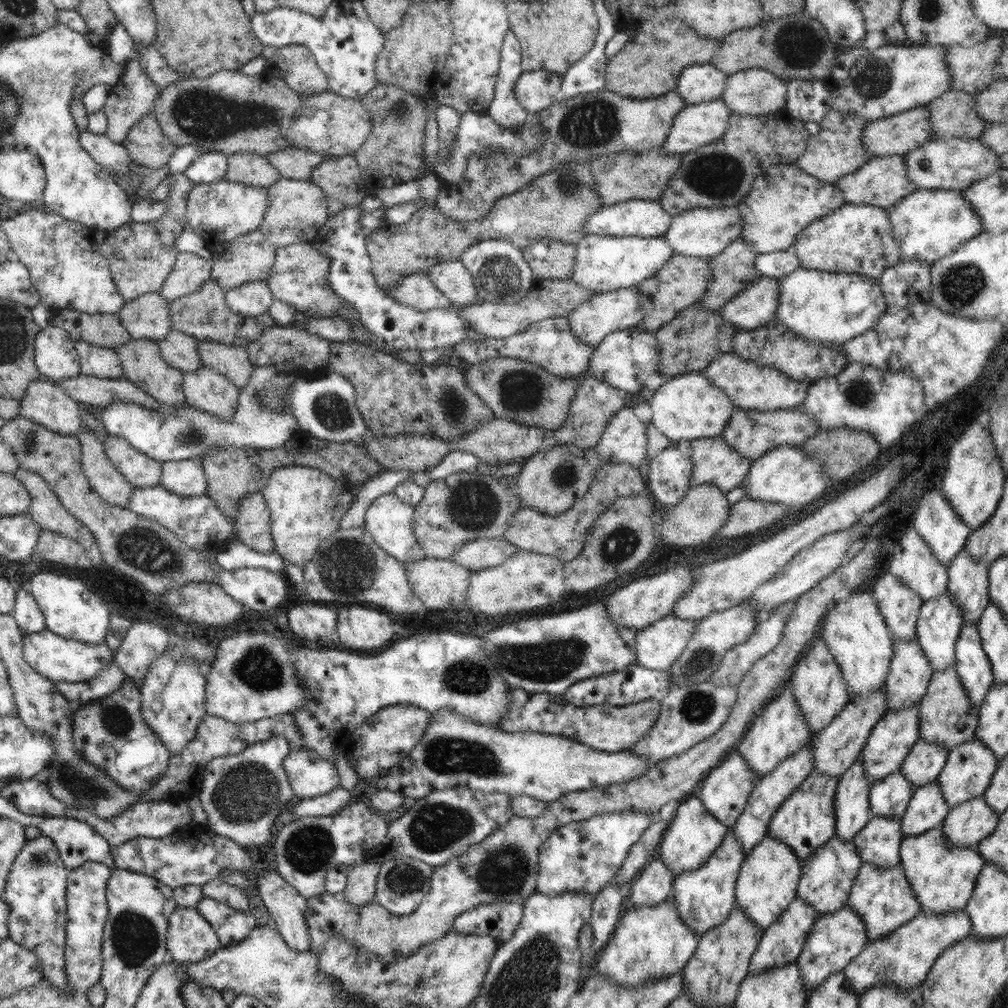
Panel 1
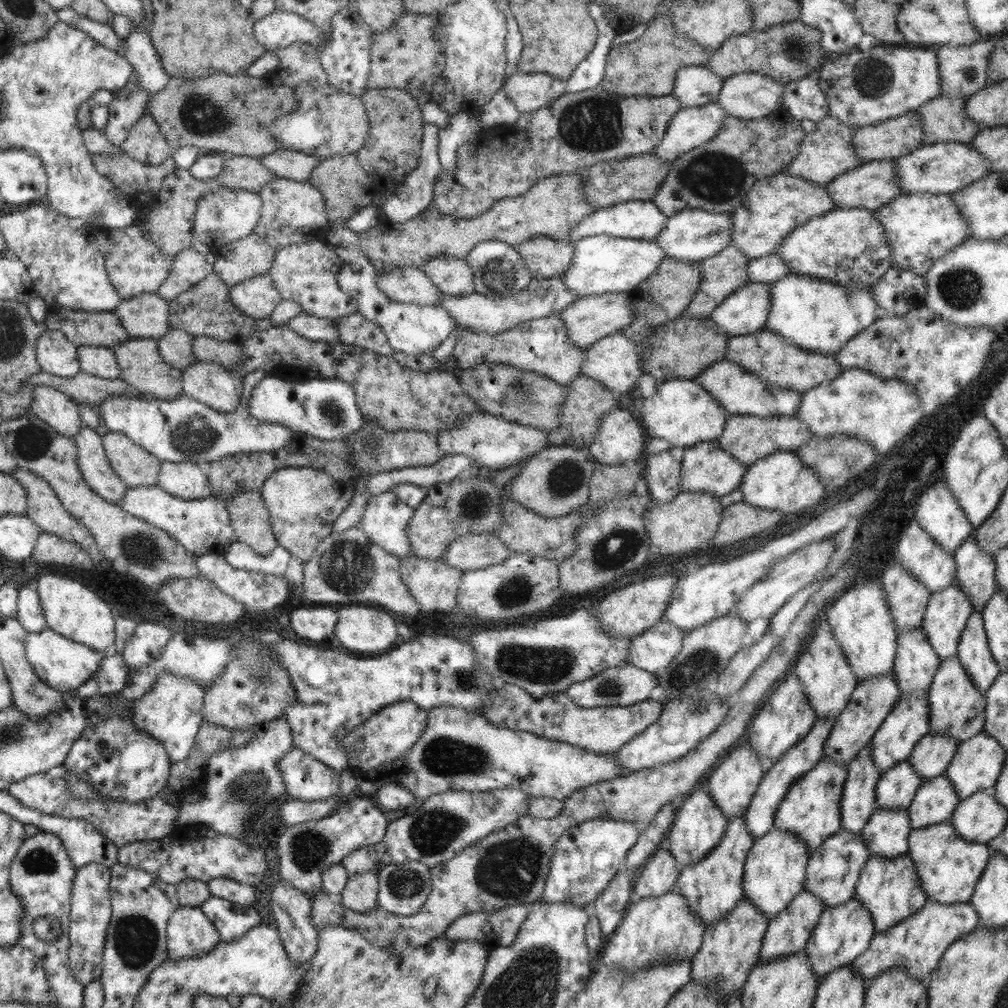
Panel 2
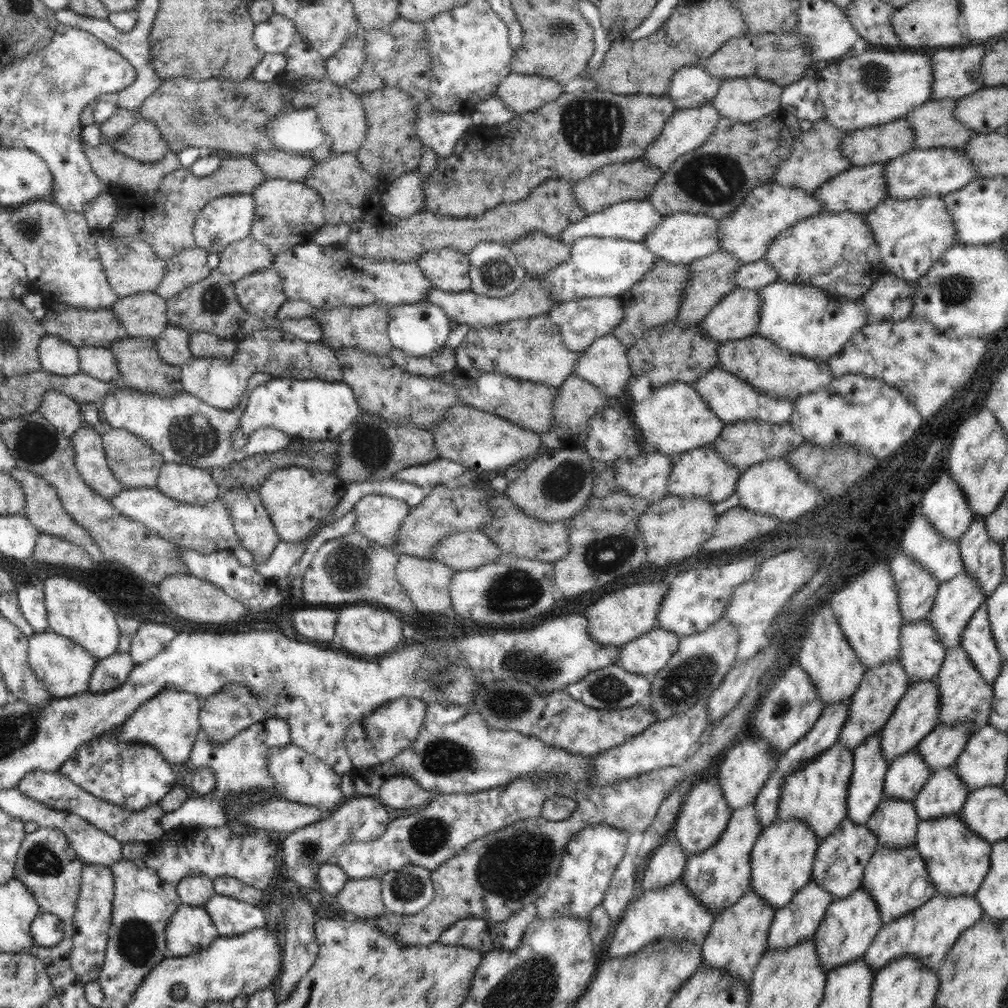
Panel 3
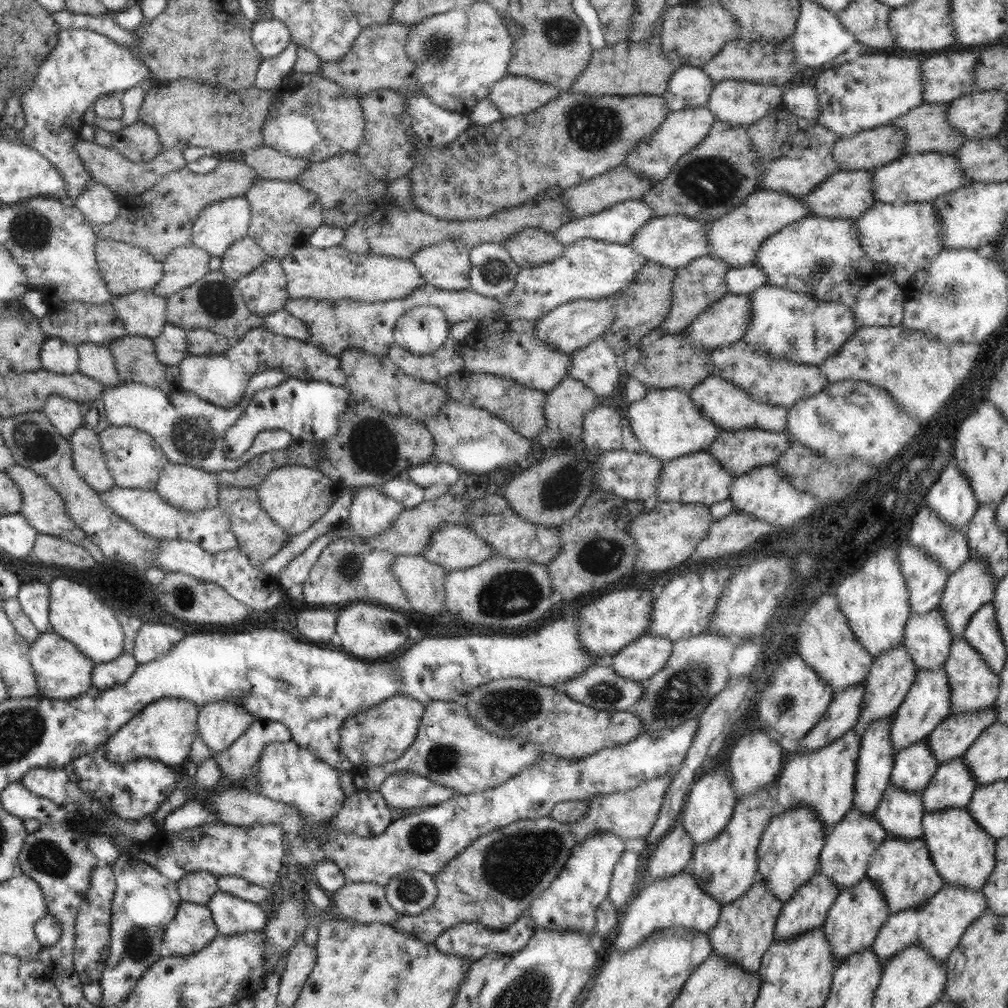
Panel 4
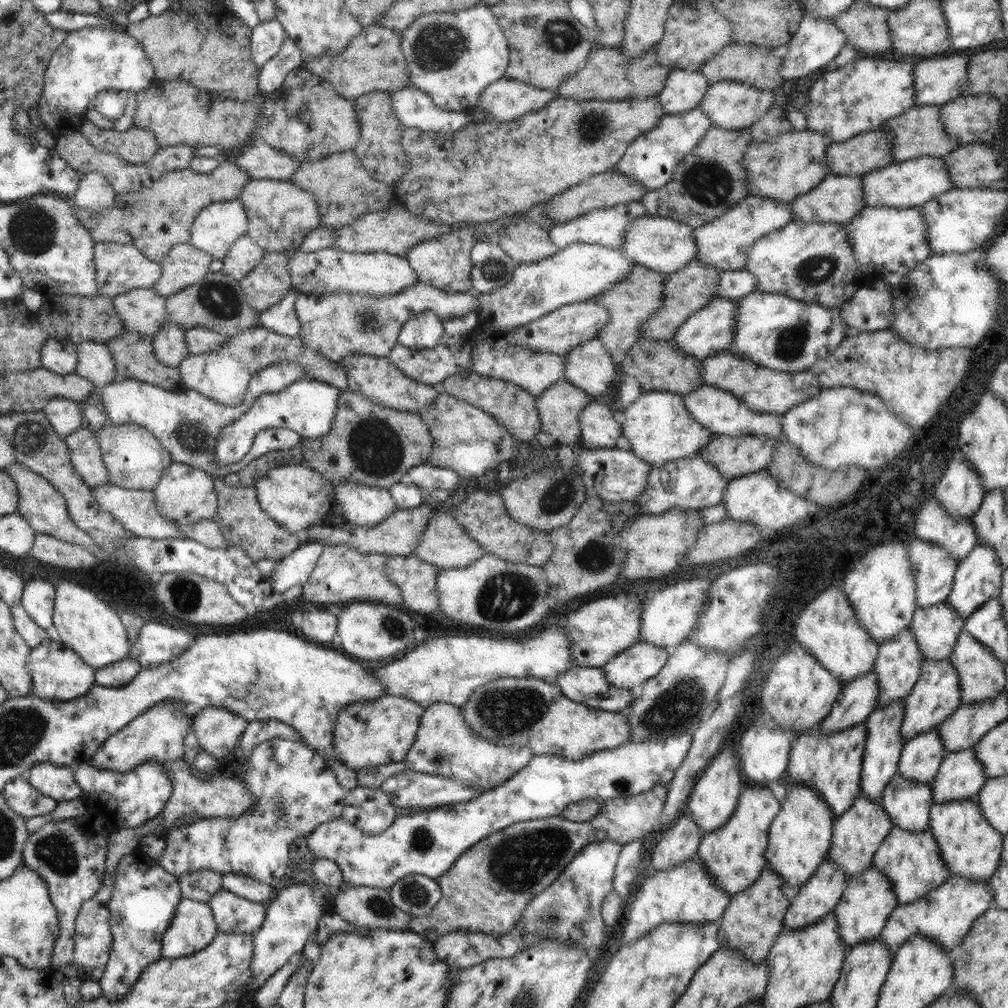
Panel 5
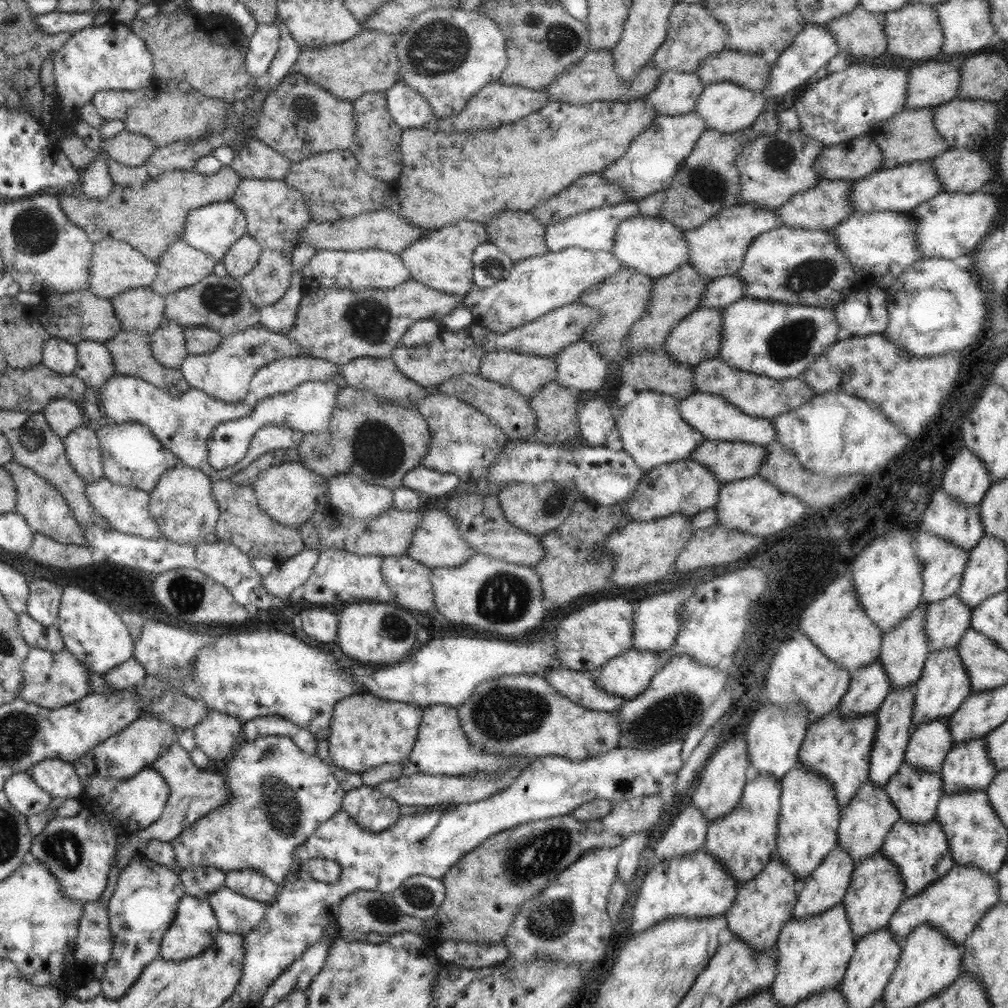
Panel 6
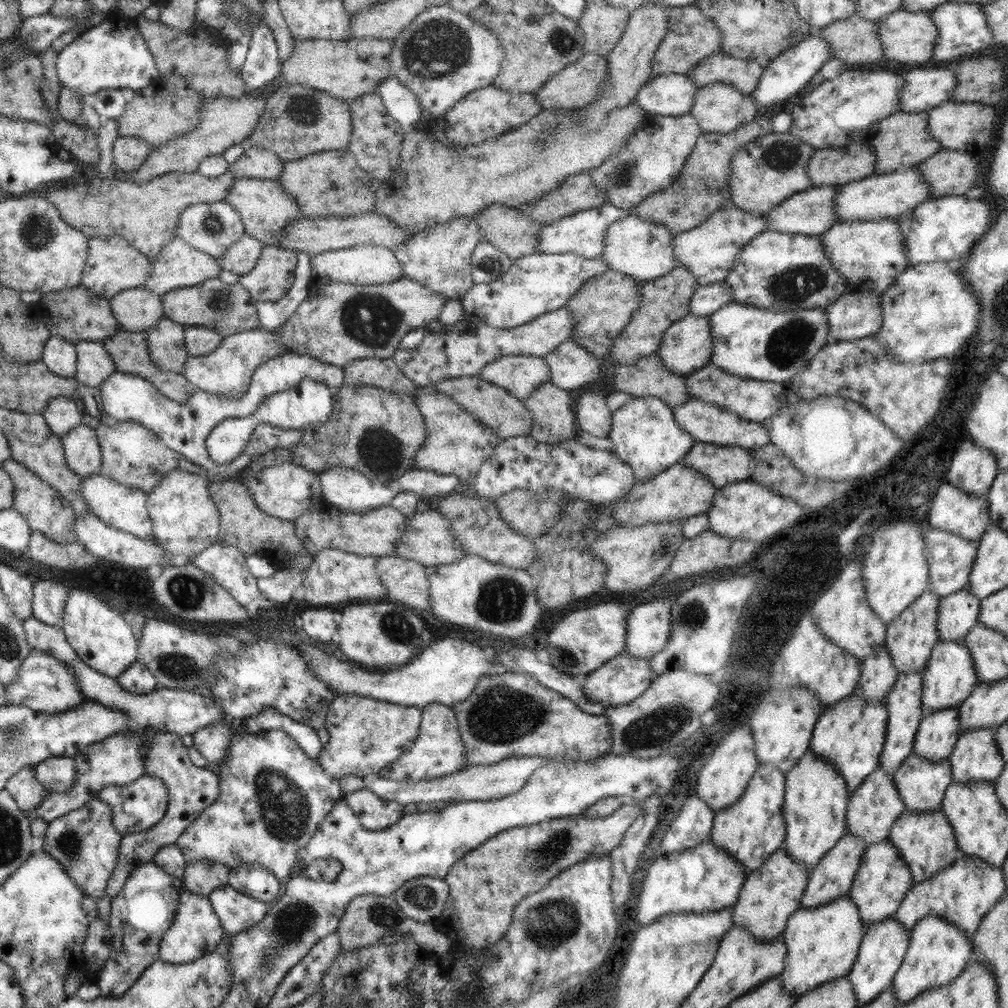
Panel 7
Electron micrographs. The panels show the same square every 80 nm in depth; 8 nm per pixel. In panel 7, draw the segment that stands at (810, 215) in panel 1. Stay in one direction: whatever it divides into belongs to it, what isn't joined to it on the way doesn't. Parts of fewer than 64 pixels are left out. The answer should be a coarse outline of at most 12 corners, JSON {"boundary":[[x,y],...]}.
{"boundary":[[734,206],[672,238],[697,284],[722,283],[767,230]]}

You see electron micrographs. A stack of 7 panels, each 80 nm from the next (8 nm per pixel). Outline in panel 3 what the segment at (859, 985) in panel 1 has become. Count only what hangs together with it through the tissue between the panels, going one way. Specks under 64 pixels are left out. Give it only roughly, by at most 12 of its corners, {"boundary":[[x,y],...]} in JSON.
{"boundary":[[936,894],[883,924],[862,957],[936,969],[983,918],[975,895]]}

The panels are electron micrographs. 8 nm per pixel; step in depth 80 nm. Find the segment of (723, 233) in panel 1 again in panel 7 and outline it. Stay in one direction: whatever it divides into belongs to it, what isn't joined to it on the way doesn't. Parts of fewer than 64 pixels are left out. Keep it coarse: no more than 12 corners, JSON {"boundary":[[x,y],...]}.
{"boundary":[[632,213],[608,227],[610,271],[652,280],[680,265],[666,226]]}

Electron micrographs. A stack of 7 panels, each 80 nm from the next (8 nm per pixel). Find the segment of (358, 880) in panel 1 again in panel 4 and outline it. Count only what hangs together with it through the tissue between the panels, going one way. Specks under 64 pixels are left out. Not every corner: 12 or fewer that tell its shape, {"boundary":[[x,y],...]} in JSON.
{"boundary":[[346,882],[330,895],[356,923],[392,925],[402,914],[385,887]]}

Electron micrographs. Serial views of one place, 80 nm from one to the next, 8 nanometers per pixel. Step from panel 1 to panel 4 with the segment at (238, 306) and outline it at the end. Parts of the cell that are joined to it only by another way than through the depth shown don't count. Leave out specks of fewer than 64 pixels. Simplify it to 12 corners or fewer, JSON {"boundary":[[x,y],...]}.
{"boundary":[[282,260],[237,280],[248,310],[262,318],[289,299]]}

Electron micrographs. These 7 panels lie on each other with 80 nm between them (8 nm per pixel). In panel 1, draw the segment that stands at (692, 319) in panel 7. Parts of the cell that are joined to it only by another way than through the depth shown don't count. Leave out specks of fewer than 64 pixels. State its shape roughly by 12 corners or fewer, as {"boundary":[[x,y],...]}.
{"boundary":[[760,277],[718,312],[738,331],[776,320],[779,279]]}

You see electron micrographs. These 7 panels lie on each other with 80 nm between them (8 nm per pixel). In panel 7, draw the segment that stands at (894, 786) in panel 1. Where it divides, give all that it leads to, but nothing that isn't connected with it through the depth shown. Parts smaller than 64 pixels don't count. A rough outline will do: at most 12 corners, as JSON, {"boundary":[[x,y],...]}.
{"boundary":[[959,707],[924,710],[913,753],[947,760],[960,730]]}

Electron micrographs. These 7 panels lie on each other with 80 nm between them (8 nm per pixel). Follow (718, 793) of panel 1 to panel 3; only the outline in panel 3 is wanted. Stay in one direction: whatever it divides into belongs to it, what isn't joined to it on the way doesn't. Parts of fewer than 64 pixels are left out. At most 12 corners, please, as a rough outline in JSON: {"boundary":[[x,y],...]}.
{"boundary":[[752,737],[715,780],[730,811],[755,801],[778,756]]}

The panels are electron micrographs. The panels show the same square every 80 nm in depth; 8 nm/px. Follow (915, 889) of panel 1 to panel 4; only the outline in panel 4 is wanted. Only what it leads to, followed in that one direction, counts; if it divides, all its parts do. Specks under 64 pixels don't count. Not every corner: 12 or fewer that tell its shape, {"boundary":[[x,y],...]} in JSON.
{"boundary":[[967,808],[925,812],[923,839],[945,885],[981,889],[996,839]]}

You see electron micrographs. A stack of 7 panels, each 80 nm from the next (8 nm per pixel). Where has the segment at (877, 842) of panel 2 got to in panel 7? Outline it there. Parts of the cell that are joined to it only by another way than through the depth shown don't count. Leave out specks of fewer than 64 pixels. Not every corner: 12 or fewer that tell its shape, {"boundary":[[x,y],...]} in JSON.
{"boundary":[[913,752],[891,777],[906,809],[940,809],[947,760]]}

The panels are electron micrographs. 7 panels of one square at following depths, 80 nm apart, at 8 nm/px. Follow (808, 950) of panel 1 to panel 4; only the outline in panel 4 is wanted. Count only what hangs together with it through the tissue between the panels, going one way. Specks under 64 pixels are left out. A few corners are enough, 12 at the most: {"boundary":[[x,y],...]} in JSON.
{"boundary":[[867,876],[822,924],[835,959],[871,948],[889,914]]}

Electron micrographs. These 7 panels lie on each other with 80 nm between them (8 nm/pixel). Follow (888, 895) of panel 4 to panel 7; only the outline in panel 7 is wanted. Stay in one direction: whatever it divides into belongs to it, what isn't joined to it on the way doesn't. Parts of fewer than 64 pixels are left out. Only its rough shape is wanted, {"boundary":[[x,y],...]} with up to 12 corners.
{"boundary":[[904,809],[889,841],[913,884],[962,856],[946,815]]}

